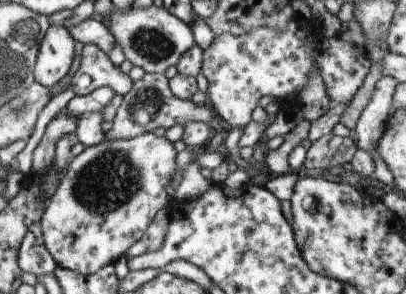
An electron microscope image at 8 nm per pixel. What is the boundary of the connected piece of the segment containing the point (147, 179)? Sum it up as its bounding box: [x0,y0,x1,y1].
[40,132,179,274]

